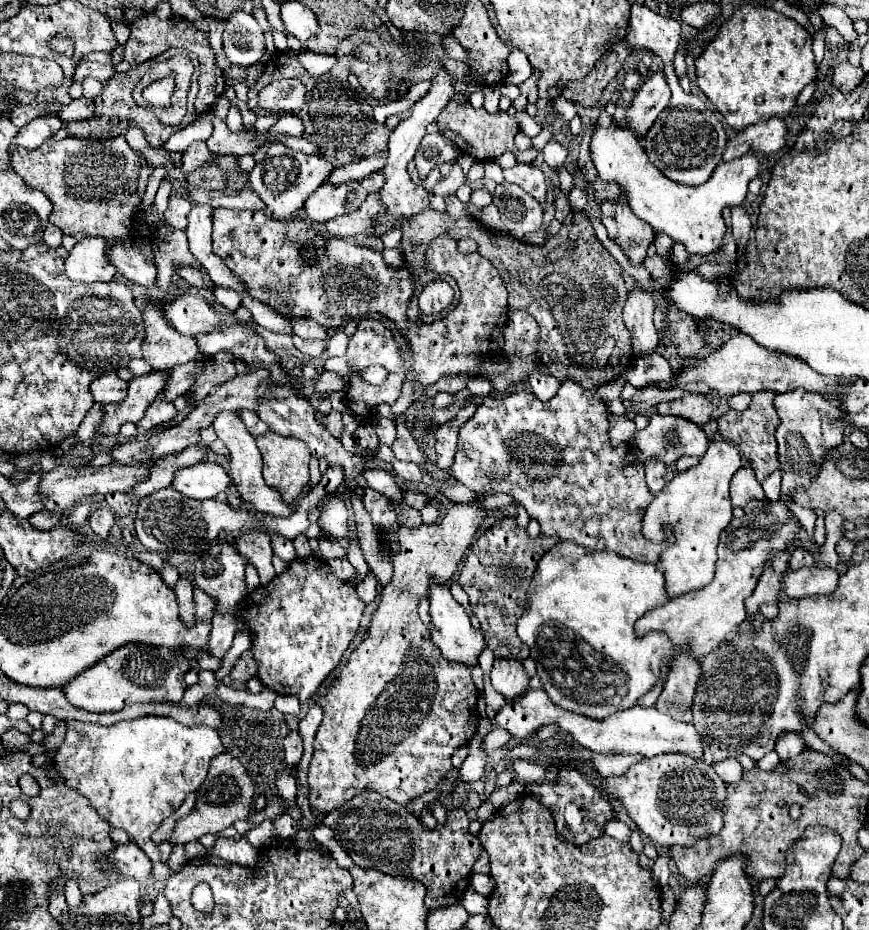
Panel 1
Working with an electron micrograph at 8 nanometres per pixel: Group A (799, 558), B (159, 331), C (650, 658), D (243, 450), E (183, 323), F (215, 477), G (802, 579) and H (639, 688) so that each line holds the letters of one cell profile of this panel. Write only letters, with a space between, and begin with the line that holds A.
A
B
C H
D
E
F
G

